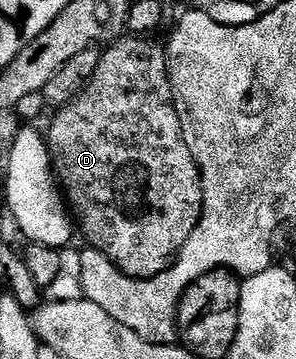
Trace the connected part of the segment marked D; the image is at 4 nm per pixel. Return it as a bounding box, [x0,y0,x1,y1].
[45,36,203,278]

